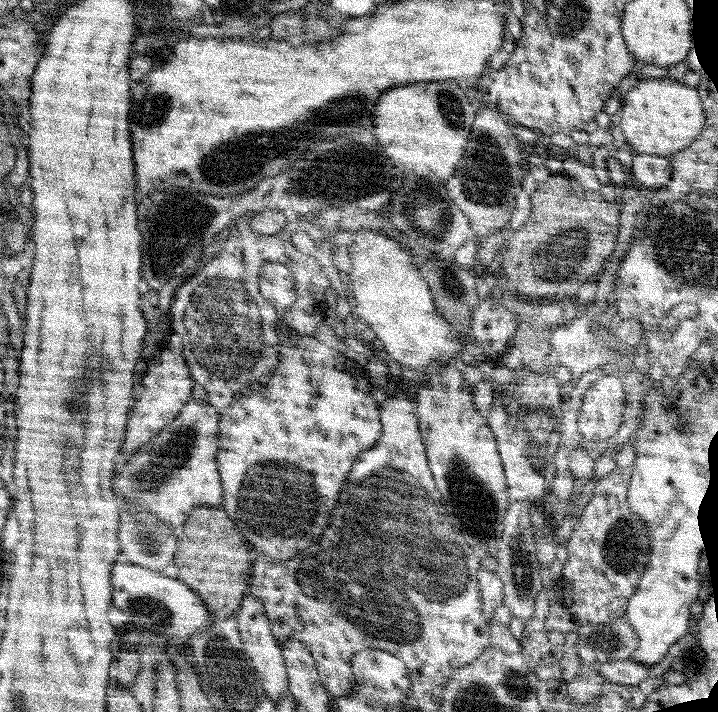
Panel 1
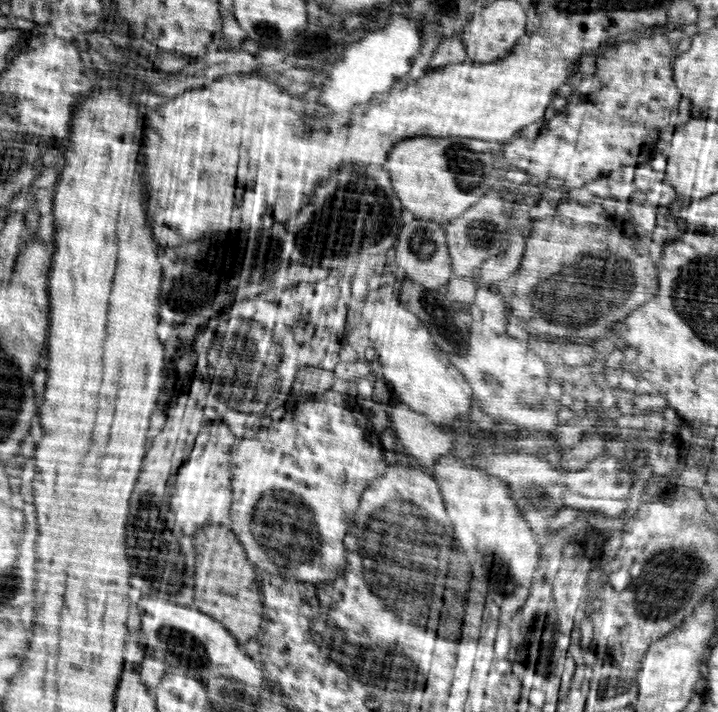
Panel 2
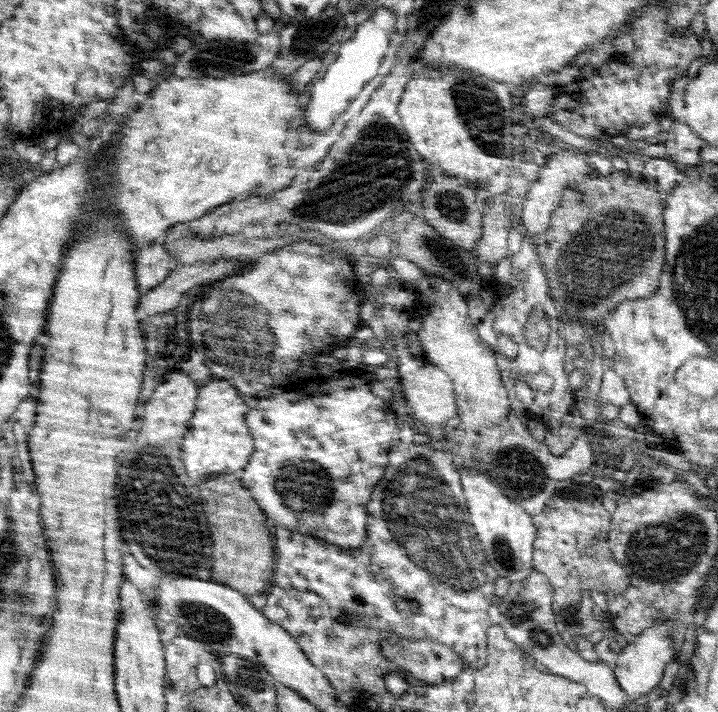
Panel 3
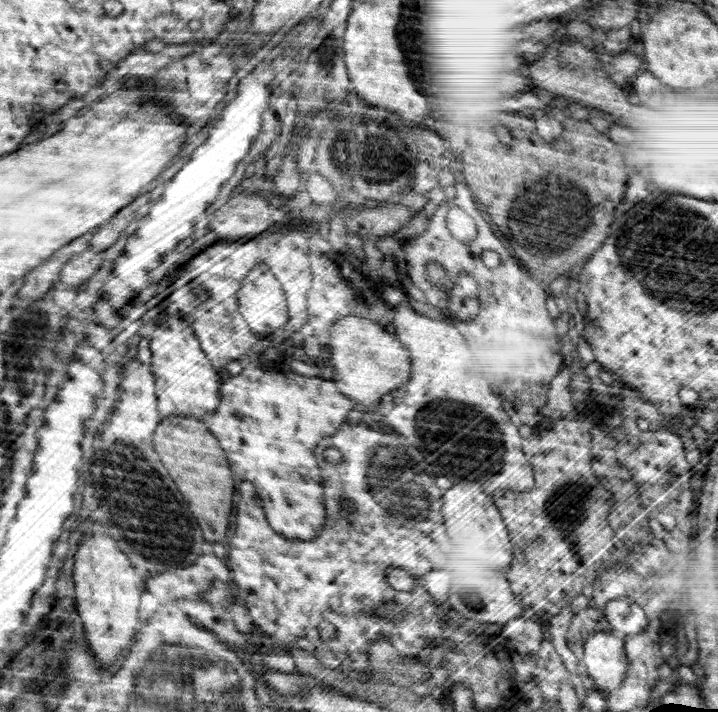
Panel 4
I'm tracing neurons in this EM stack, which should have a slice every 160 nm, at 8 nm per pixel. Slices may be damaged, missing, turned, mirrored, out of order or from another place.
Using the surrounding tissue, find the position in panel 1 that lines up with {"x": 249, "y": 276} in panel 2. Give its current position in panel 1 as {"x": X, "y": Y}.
{"x": 214, "y": 234}

